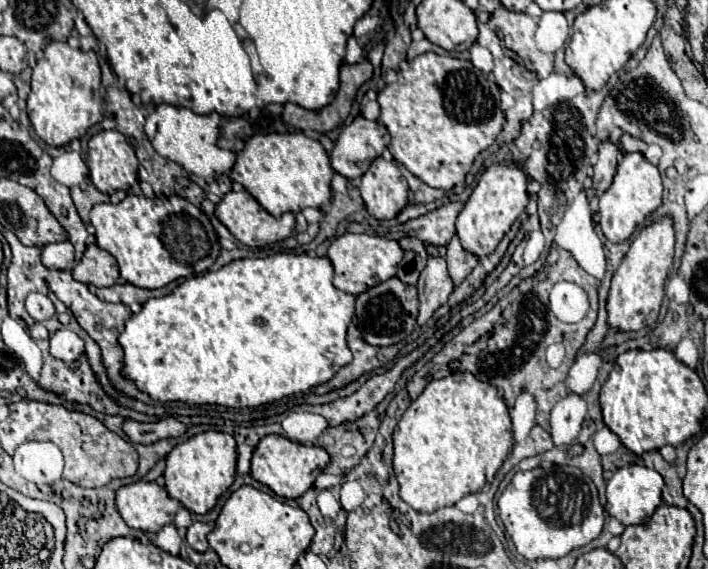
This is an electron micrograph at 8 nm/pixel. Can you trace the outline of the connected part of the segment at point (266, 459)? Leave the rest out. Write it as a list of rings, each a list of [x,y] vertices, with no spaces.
[[[270,434],[270,436],[264,436],[254,448],[250,476],[260,484],[268,486],[280,498],[298,498],[308,488],[312,488],[316,474],[320,474],[328,466],[328,462],[330,462],[330,454],[322,446],[312,446],[312,444],[304,446],[284,436]]]

